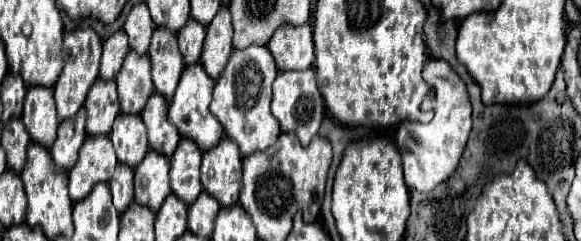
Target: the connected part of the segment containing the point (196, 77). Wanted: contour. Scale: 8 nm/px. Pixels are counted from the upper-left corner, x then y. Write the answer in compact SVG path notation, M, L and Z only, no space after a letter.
M200 62L194 66L186 66L182 72L182 78L178 82L176 94L170 100L170 108L168 108L168 118L180 130L182 138L194 140L202 152L216 146L222 138L222 126L220 126L218 118L214 118L214 114L210 112L212 88L214 88L214 80L206 74L206 70L202 68Z

